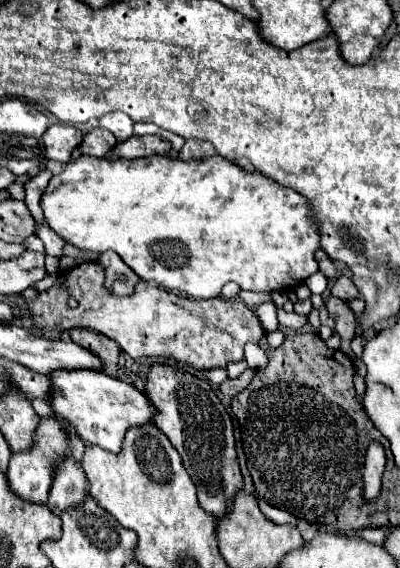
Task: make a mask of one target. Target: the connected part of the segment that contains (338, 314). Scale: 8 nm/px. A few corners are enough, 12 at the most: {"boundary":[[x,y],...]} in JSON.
{"boundary":[[329,297],[325,307],[341,335],[341,349],[353,359],[355,313],[345,301]]}

